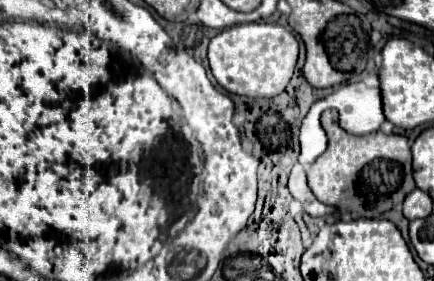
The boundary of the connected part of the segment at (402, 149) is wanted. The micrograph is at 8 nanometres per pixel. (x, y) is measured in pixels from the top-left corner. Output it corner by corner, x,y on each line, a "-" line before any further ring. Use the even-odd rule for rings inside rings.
336,110
322,114
322,128
328,134
328,148
308,170
308,186
316,198
358,218
386,218
408,238
408,220
402,216
402,202
416,188
408,138
384,134
382,130
368,136
352,136
338,126

